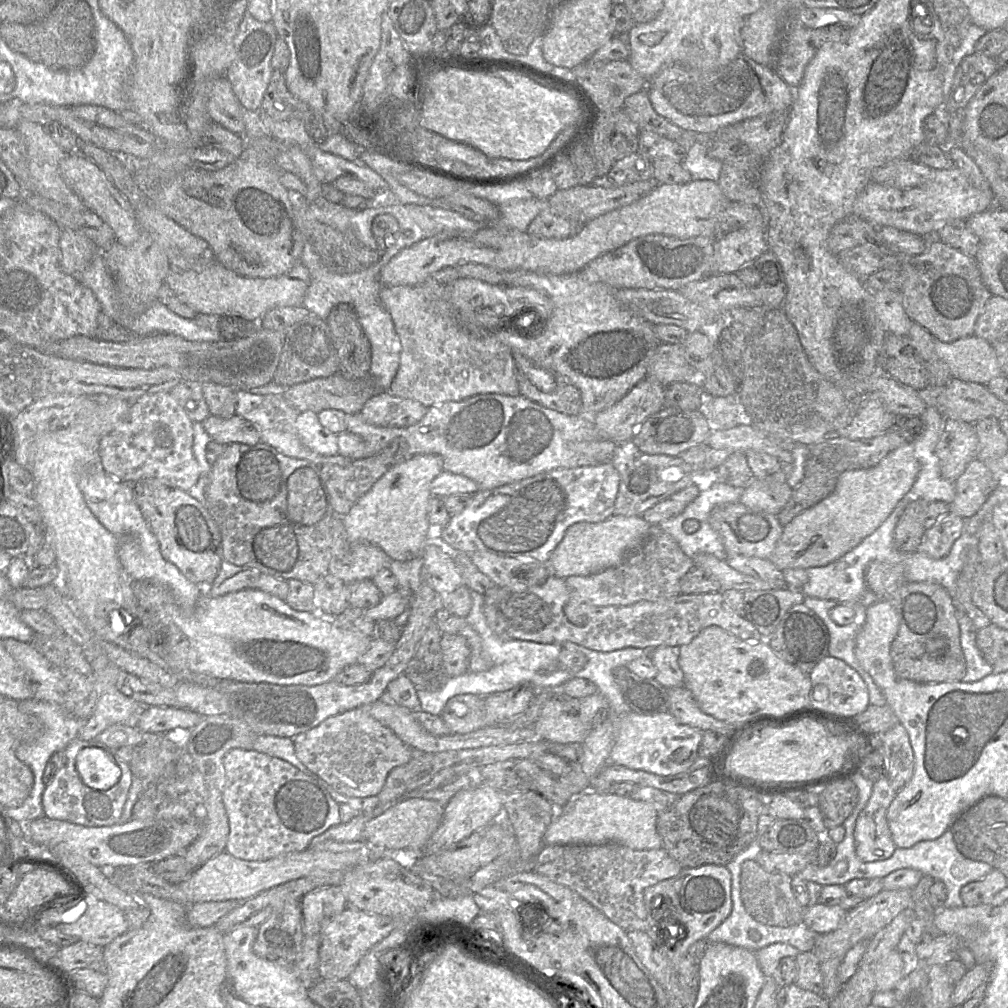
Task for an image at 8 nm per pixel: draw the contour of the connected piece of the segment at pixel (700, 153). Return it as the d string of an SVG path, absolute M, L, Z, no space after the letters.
M703 141L694 142L681 164L689 171L693 180L712 180L717 182L722 163L707 153L709 144Z

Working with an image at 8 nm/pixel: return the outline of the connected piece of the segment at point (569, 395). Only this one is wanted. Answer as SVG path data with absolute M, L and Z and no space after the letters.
M517 369L517 381L520 395L559 413L580 415L582 399L579 390L573 385L563 383L554 391L544 392L538 389L519 369Z

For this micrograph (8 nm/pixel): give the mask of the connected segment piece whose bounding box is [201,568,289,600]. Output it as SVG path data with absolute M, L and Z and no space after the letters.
M247 568L219 585L210 584L209 587L202 590L201 596L219 597L245 589L260 590L285 600L289 585L286 580L275 578L256 569Z

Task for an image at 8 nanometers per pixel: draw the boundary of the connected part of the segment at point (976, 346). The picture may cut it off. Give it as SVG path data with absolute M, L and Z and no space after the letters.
M975 334L950 343L934 337L934 342L936 353L947 363L953 378L986 385L991 379L1003 375L993 345Z

